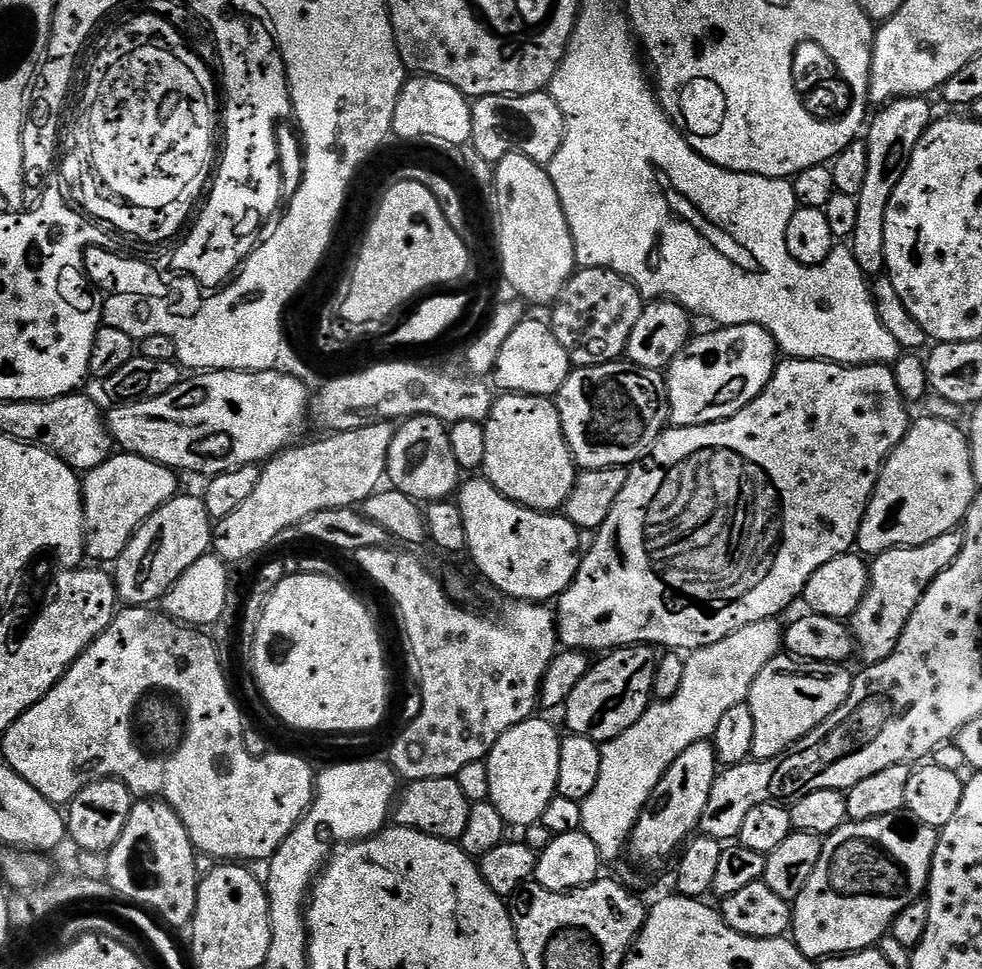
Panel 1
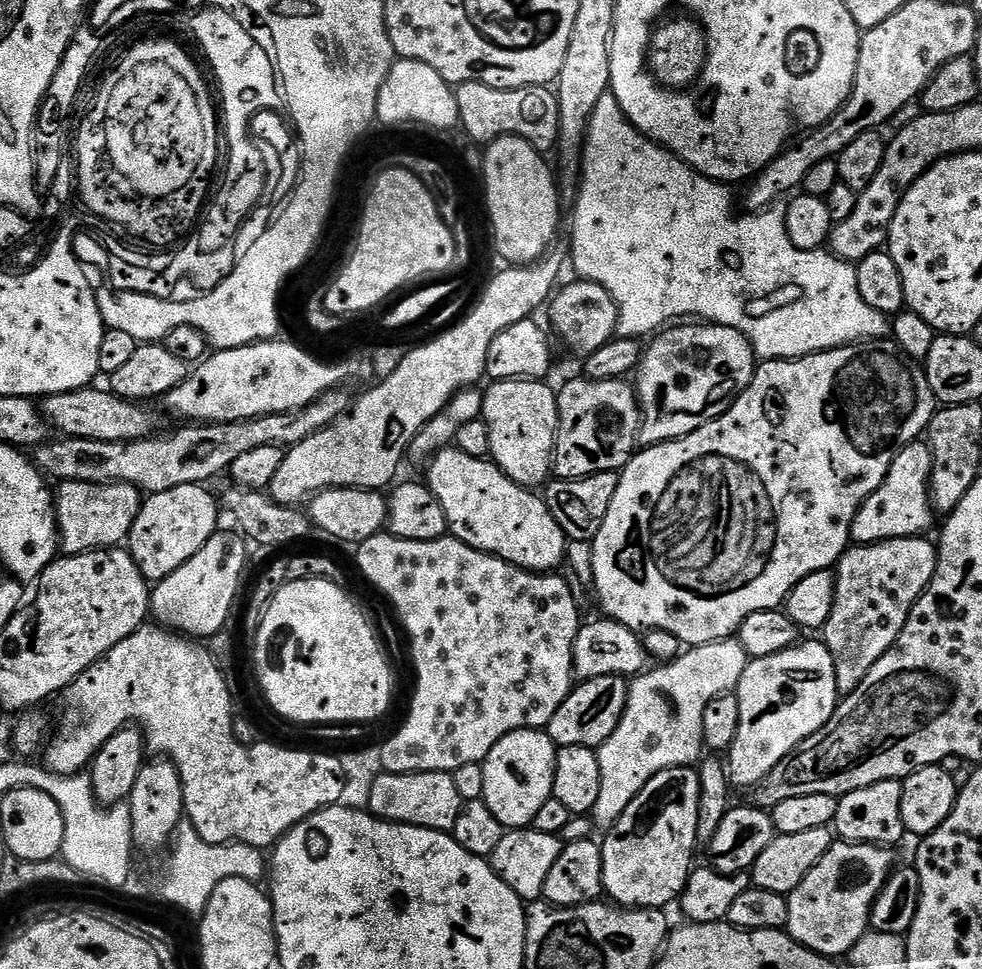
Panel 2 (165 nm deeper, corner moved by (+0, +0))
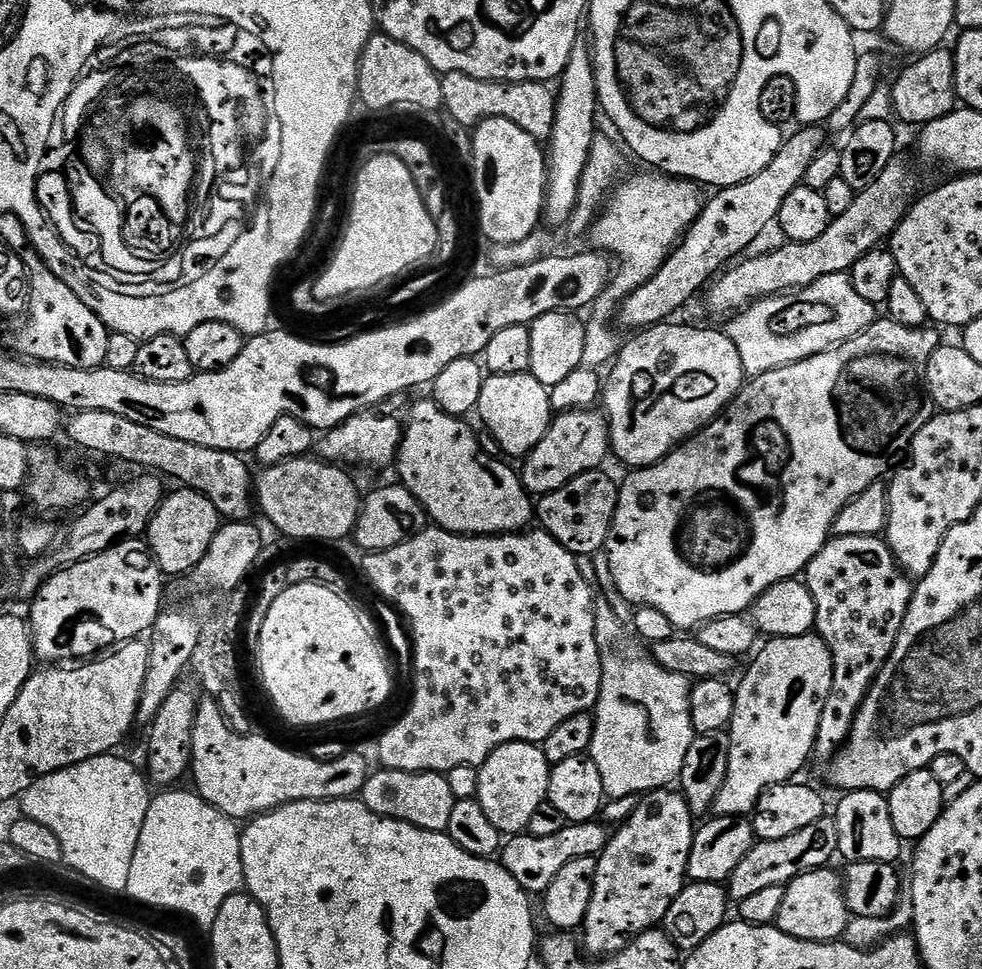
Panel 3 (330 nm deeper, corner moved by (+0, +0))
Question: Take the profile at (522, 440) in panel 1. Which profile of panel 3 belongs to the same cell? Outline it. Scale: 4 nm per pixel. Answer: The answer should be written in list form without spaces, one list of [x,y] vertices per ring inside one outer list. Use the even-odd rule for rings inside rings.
[[[528,372],[489,375],[482,386],[476,412],[484,423],[483,427],[497,440],[500,451],[505,457],[529,456],[534,446],[542,442],[554,419],[549,389],[544,388],[542,382],[538,382],[538,378],[534,378]]]

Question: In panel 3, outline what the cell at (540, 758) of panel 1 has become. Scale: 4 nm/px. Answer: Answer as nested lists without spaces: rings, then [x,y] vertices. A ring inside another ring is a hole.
[[[503,744],[486,763],[480,765],[478,799],[486,818],[498,826],[501,834],[520,834],[527,829],[530,817],[548,798],[550,765],[543,747],[535,744]]]

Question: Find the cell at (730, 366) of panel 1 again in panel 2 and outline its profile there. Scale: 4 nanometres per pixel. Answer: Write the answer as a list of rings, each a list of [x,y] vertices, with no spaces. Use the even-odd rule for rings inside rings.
[[[684,322],[661,331],[652,342],[649,348],[643,349],[640,363],[634,372],[636,399],[640,402],[642,417],[639,443],[644,446],[661,444],[667,440],[680,440],[703,424],[717,420],[730,407],[733,399],[748,389],[756,372],[758,357],[752,343],[738,330],[721,324]]]

